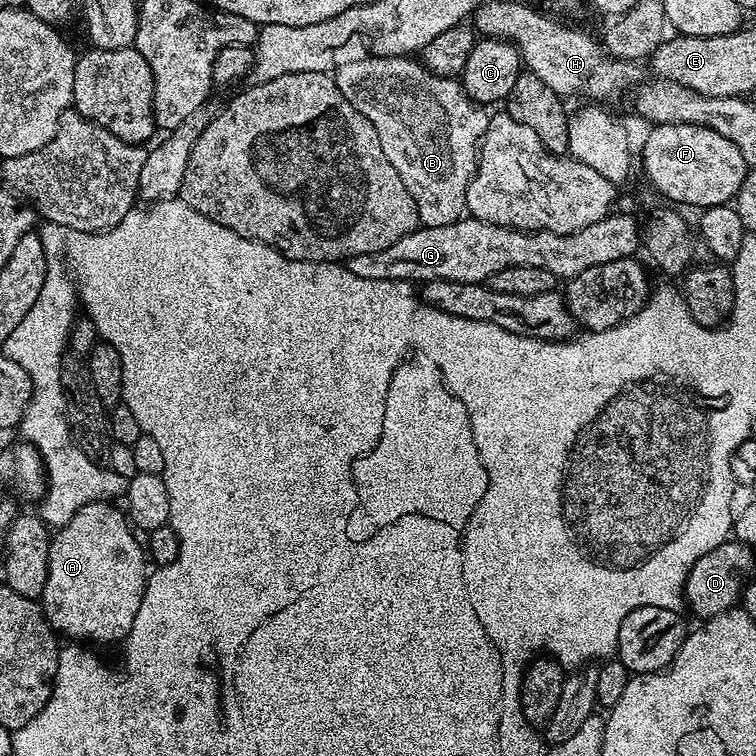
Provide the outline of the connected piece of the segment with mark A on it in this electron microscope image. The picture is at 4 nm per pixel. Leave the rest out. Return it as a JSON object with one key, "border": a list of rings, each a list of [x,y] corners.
{"border":[[[106,500],[82,506],[82,510],[78,510],[78,514],[74,514],[74,518],[66,522],[66,526],[55,529],[52,536],[48,577],[38,604],[53,633],[61,637],[69,636],[72,639],[69,641],[72,642],[88,642],[84,640],[97,640],[100,644],[112,644],[115,640],[116,643],[123,642],[130,634],[130,626],[134,626],[138,606],[142,606],[142,594],[144,587],[148,585],[150,575],[150,568],[146,563],[146,548],[141,541],[140,544],[136,541],[137,533],[127,515],[115,507],[117,507],[115,503]]]}

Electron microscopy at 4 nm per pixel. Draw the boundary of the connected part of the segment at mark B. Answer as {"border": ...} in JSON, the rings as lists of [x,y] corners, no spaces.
{"border":[[[367,56],[362,62],[349,62],[337,68],[334,79],[338,90],[372,123],[386,154],[386,162],[398,170],[402,186],[410,190],[423,227],[446,226],[465,215],[466,190],[476,173],[480,145],[488,129],[489,113],[464,93],[464,85],[451,76],[431,72],[419,59],[407,56]]]}

